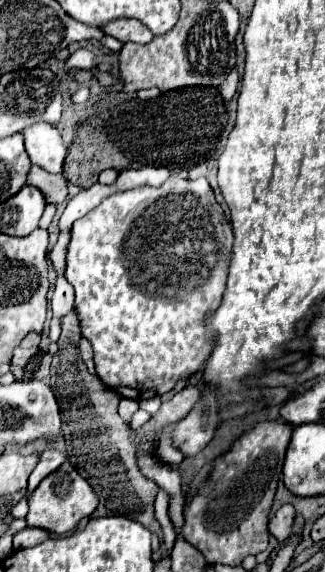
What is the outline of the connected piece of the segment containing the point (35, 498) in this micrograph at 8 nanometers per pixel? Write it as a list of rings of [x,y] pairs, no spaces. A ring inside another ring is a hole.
[[[67,461],[55,473],[47,475],[39,483],[39,487],[29,495],[27,503],[29,503],[29,513],[25,517],[27,527],[39,527],[39,529],[47,529],[47,531],[53,531],[57,535],[63,535],[63,533],[73,531],[75,525],[83,517],[89,517],[97,509],[99,501],[97,501],[97,495],[91,489],[91,485]]]

